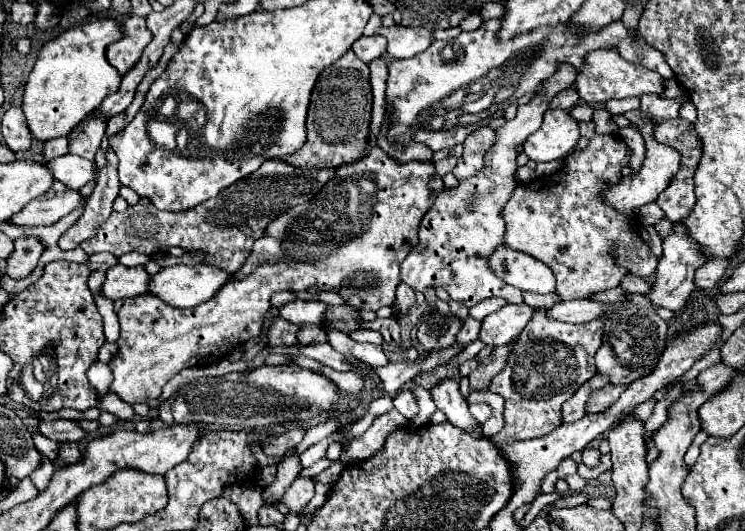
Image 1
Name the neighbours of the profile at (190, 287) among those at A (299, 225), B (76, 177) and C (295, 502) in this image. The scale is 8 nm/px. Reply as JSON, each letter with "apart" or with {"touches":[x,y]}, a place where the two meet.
{"A":{"touches":[189,306]},"B":"apart","C":"apart"}

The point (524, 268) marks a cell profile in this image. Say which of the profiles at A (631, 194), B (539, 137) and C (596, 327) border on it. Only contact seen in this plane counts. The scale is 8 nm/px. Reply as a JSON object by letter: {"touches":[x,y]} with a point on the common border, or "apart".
{"A":"apart","B":"apart","C":"apart"}

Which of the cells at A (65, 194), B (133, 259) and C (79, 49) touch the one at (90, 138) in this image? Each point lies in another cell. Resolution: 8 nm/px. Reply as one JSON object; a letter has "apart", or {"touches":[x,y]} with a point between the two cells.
{"A":"apart","B":"apart","C":{"touches":[80,121]}}

